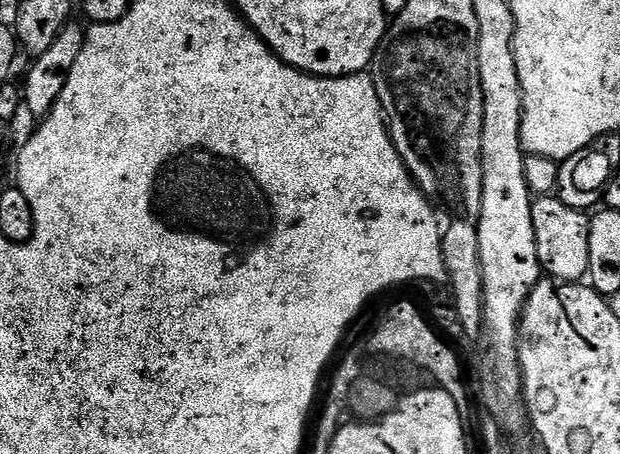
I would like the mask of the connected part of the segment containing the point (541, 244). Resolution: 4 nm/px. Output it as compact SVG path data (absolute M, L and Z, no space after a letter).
M556 195L539 197L532 207L532 227L536 227L536 251L547 278L559 283L578 283L589 274L590 217L583 210L568 207Z

